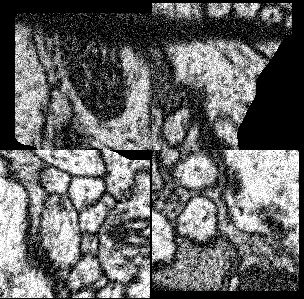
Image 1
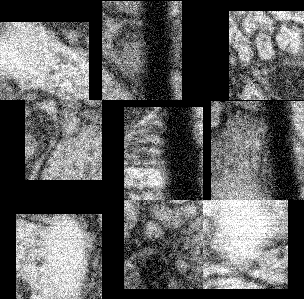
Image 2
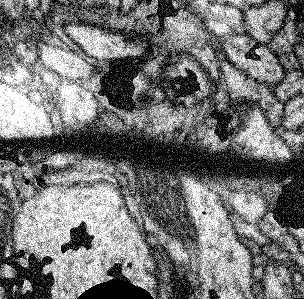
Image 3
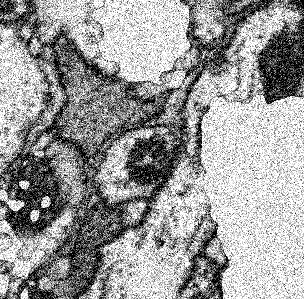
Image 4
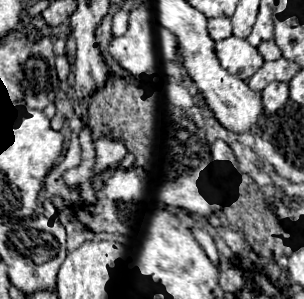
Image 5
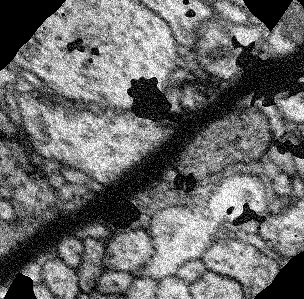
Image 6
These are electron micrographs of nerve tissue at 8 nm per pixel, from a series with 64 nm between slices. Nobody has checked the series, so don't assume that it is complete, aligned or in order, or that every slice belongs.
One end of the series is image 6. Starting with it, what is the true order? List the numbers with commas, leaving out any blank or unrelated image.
6, 5, 2, 3, 1, 4

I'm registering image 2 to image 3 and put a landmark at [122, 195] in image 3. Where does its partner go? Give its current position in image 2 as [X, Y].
[111, 73]

